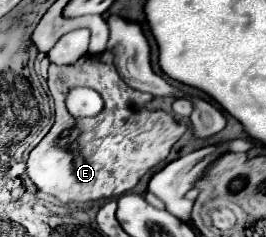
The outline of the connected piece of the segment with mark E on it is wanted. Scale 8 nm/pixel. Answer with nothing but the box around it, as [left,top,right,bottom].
[27,53,187,203]

